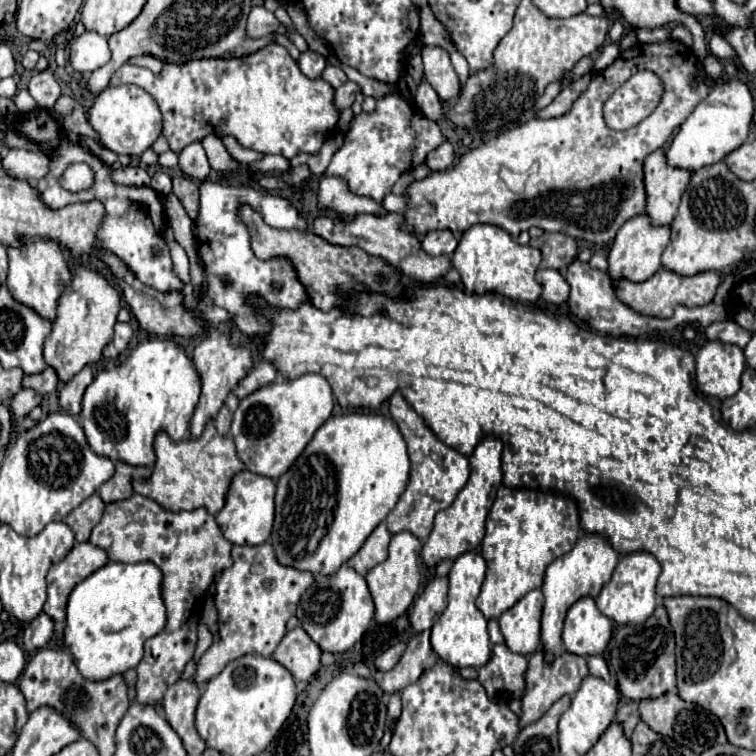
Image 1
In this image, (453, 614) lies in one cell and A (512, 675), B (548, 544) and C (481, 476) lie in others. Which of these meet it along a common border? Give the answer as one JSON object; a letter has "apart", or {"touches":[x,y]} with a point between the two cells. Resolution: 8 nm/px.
{"A":{"touches":[487,660]},"B":{"touches":[480,588]},"C":{"touches":[463,553]}}

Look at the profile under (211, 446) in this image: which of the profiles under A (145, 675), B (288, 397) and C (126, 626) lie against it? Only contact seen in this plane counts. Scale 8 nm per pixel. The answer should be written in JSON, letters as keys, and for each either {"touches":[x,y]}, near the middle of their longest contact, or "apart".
{"A":{"touches":[173,510]},"B":{"touches":[236,452]},"C":"apart"}

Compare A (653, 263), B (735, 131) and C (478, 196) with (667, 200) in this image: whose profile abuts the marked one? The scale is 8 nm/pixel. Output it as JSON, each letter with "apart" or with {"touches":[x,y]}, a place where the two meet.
{"A":{"touches":[652,223]},"B":{"touches":[672,165]},"C":{"touches":[642,175]}}

